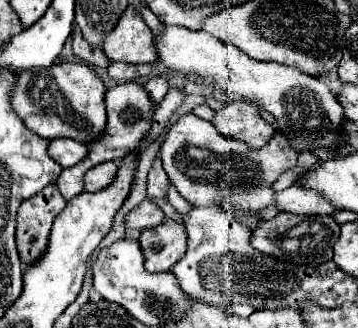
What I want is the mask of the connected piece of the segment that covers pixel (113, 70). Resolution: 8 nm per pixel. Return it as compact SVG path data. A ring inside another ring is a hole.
M109 63L107 67L109 77L113 77L117 83L125 83L125 81L137 81L143 79L151 73L151 65L131 65L131 63Z

